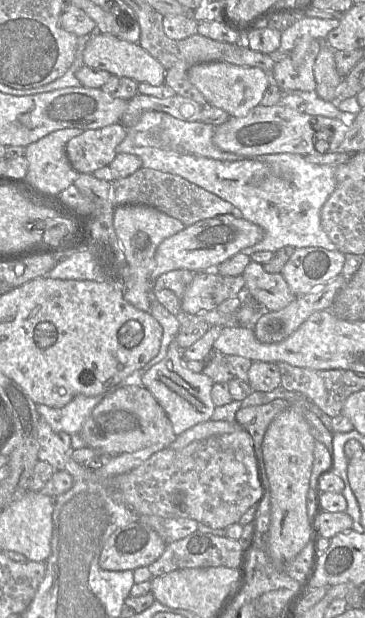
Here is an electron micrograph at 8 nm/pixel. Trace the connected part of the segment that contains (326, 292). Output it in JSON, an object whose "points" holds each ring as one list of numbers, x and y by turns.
{"points":[[339,275,317,289,297,296,286,307,263,314,253,327,256,338,262,343,276,343,286,339,313,313,330,310,346,282]]}

